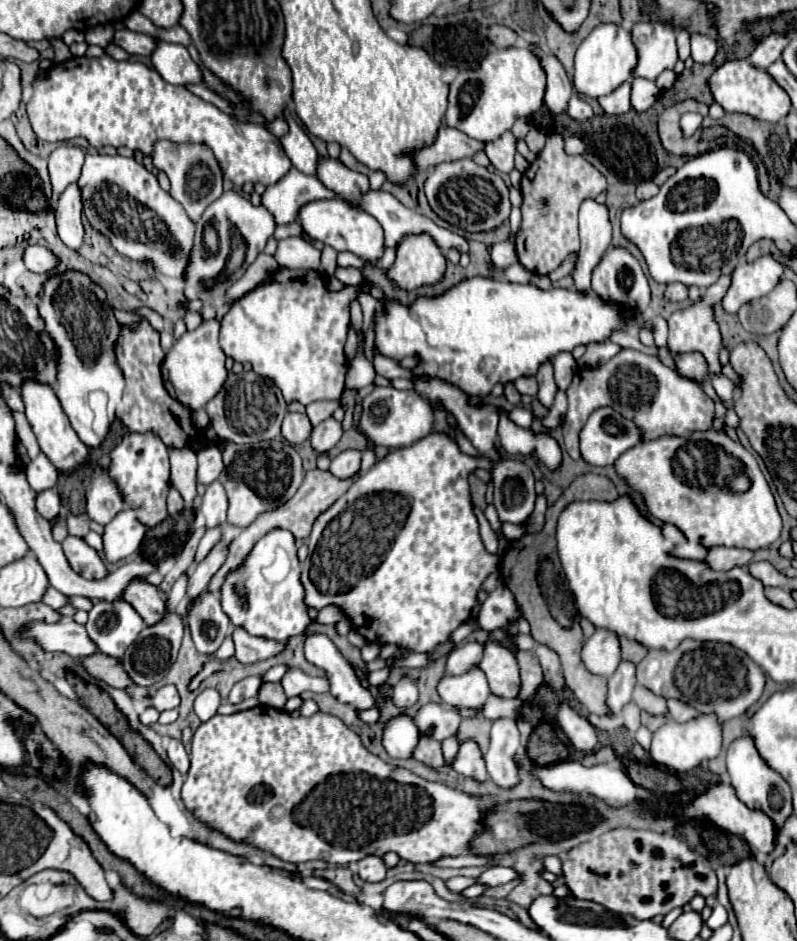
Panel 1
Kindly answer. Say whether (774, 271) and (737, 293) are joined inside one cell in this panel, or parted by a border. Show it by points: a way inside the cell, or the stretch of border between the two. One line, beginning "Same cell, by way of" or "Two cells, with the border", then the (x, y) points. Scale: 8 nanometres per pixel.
Same cell, by way of (751, 274)

